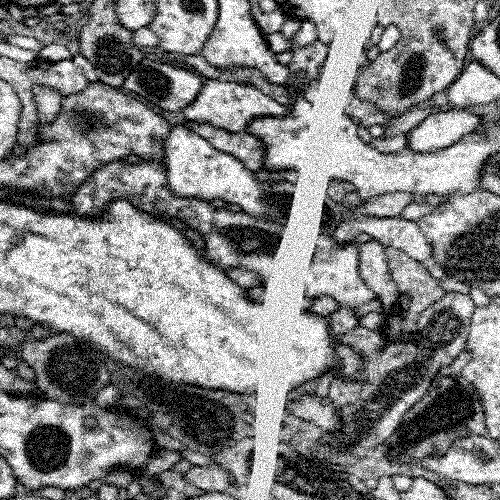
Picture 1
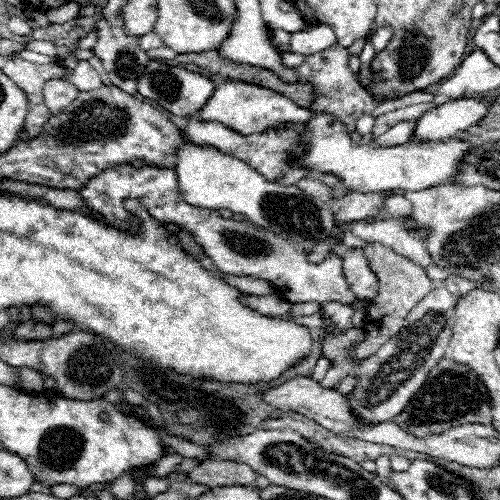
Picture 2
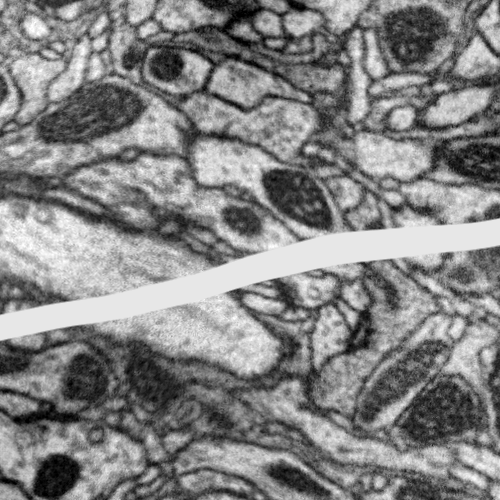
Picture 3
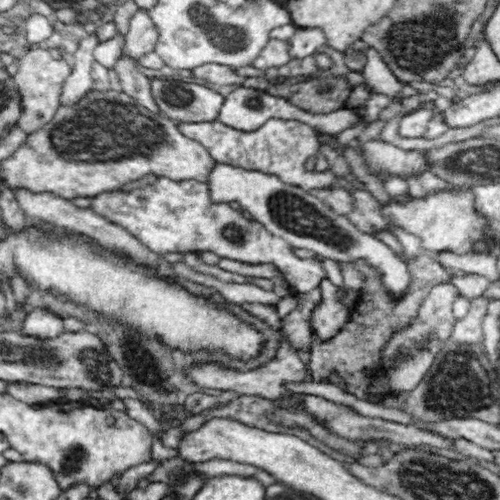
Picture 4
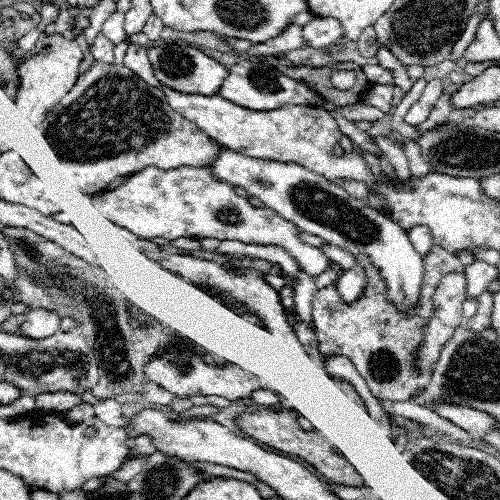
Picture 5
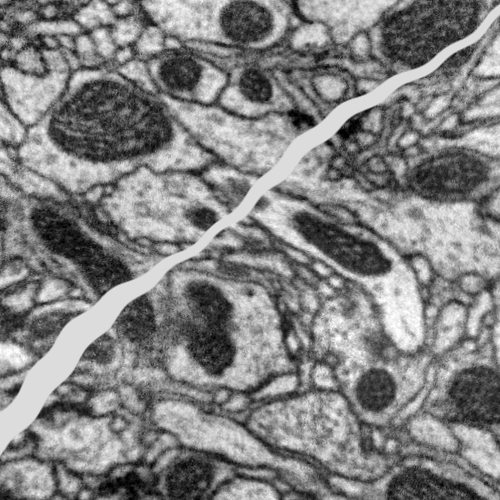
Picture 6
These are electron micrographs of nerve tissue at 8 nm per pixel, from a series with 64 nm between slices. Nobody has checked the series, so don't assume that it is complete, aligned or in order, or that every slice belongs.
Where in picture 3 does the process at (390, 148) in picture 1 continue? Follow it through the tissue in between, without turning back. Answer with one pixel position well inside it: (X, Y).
(402, 119)

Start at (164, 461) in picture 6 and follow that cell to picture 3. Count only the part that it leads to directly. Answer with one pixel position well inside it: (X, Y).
(116, 499)

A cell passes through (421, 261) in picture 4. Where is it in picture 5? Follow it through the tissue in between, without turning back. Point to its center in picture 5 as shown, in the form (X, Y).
(382, 344)

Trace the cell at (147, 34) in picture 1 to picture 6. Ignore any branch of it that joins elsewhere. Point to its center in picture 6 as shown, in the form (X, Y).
(153, 41)

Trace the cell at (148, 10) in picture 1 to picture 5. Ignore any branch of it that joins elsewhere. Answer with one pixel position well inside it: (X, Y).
(135, 20)

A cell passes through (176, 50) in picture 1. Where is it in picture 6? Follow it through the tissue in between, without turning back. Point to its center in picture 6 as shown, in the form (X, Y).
(197, 0)

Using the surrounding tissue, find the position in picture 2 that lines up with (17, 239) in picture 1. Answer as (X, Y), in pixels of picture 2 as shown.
(32, 232)

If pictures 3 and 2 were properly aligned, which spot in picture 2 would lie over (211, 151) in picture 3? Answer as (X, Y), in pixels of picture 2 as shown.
(207, 171)

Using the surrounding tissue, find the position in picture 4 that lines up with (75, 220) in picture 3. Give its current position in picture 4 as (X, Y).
(97, 245)

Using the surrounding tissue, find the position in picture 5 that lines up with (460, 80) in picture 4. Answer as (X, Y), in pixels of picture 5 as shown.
(459, 64)

